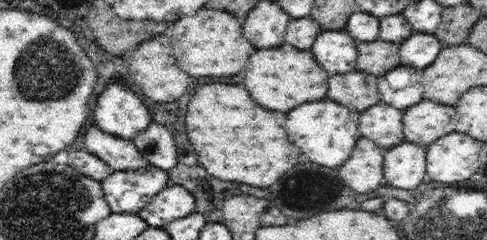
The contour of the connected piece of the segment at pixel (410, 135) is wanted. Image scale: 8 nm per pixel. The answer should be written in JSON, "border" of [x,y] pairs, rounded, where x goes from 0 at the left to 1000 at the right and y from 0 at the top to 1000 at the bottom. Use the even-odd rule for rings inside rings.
{"border":[[[867,417],[828,467],[828,558],[834,592],[881,608],[895,579],[932,546],[934,442]]]}

